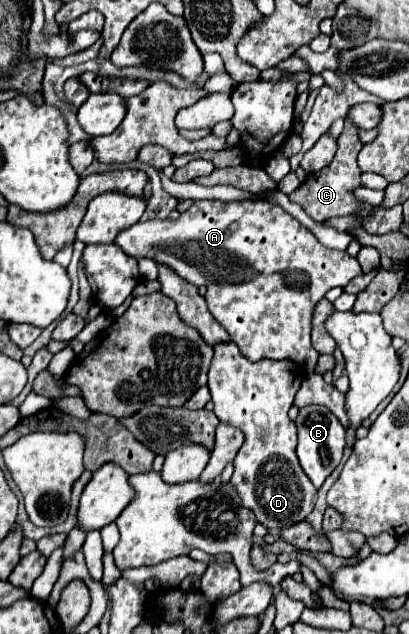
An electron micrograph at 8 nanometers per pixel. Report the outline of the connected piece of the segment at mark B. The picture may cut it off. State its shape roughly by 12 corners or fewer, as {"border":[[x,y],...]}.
{"border":[[326,406],[300,408],[296,454],[316,488],[342,460],[346,430]]}

